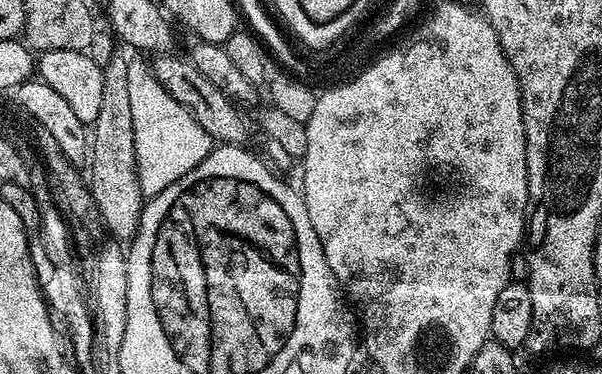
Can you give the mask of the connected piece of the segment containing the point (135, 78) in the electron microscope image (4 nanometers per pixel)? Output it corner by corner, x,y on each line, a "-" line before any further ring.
134,56
128,64
128,101
132,104
132,128
134,129
134,144
138,179
143,195
152,199
164,188
176,184
196,164
207,158
212,149
212,139
183,106
156,80
151,63
145,57

